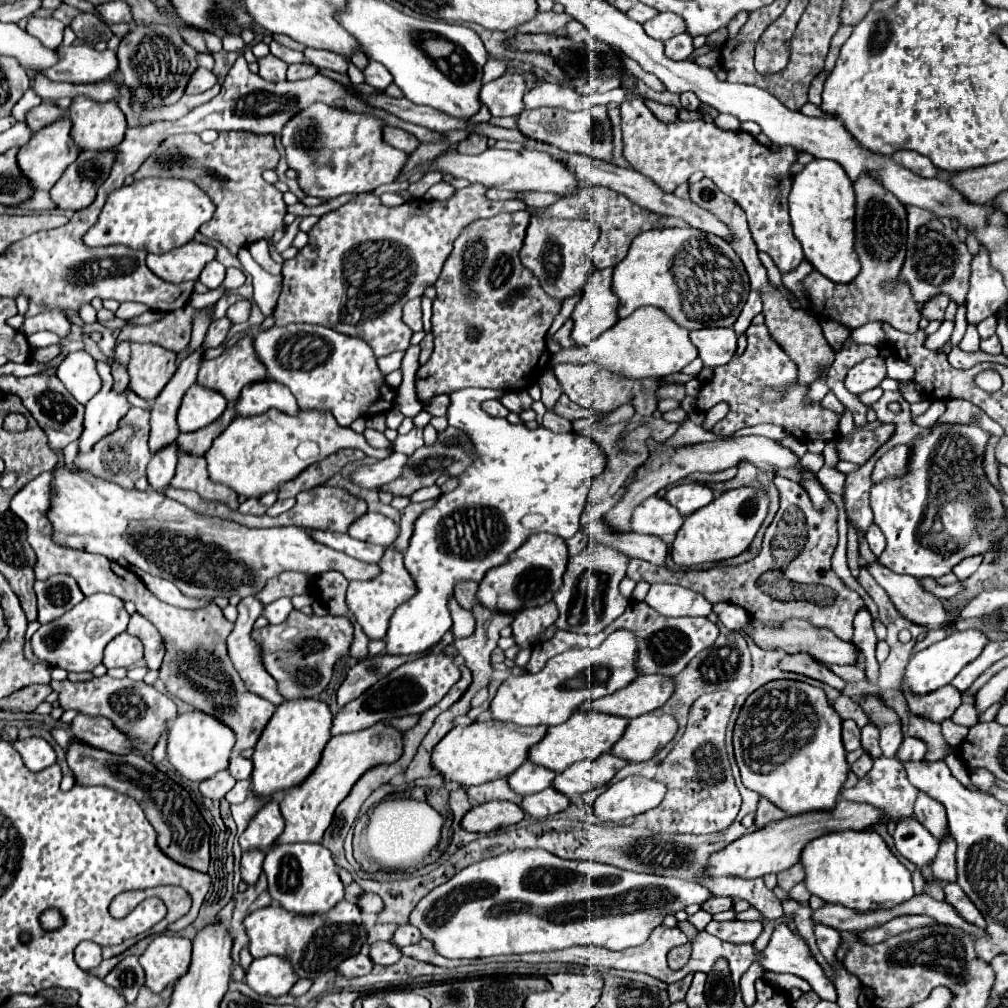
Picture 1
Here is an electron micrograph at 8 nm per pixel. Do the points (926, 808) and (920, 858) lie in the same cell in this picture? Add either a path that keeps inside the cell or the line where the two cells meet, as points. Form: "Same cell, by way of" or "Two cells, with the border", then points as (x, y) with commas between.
Two cells, with the border (913, 816), (914, 818), (916, 818), (917, 821), (920, 821), (924, 826), (926, 826), (926, 828), (936, 838), (939, 839)

